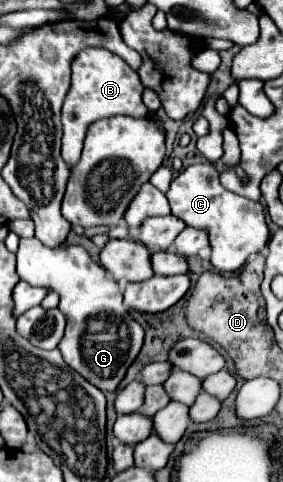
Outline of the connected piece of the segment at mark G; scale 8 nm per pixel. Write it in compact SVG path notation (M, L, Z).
M36 237L20 239L18 275L34 287L48 287L60 295L60 311L66 317L66 331L58 349L68 367L78 371L102 393L116 391L128 367L138 357L144 343L144 329L138 321L126 319L118 283L92 261L84 247L46 247Z

